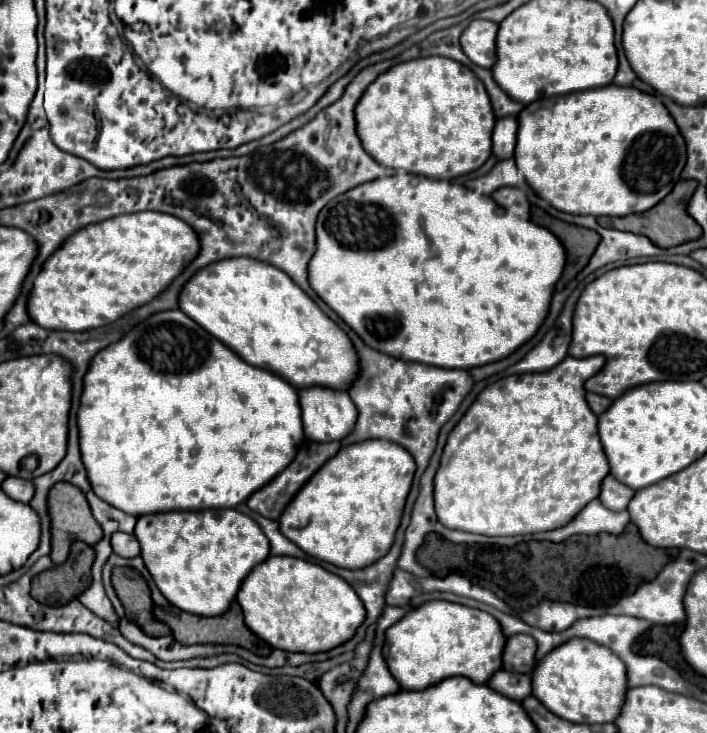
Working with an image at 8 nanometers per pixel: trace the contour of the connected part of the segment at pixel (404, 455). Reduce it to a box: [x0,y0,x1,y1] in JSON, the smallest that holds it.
[278,439,416,569]

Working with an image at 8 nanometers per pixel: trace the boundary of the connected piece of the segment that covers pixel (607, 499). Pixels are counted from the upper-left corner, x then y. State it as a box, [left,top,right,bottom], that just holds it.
[598,475,634,511]

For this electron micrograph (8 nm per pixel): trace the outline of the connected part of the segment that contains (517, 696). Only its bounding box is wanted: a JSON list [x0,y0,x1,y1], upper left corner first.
[486,669,530,701]

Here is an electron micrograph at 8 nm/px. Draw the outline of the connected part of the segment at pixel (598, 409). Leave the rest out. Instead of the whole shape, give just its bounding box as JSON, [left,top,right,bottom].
[586,393,612,415]

